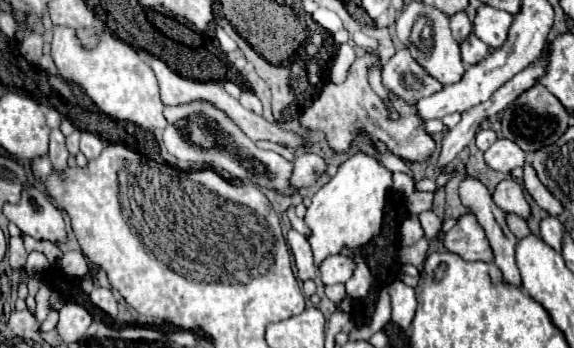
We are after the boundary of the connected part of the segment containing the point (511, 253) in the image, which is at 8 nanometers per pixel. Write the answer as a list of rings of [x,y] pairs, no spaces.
[[[466,179],[466,181],[460,183],[460,199],[462,199],[462,203],[478,217],[480,225],[484,227],[486,237],[488,237],[488,241],[490,241],[490,245],[492,245],[492,251],[494,251],[494,265],[502,271],[504,281],[510,283],[510,285],[514,285],[514,287],[522,287],[520,271],[518,271],[518,265],[516,265],[516,243],[518,243],[518,239],[516,239],[514,233],[508,229],[504,211],[496,207],[496,203],[492,201],[492,195],[490,195],[488,189],[484,187],[484,183],[478,181],[478,179]]]

